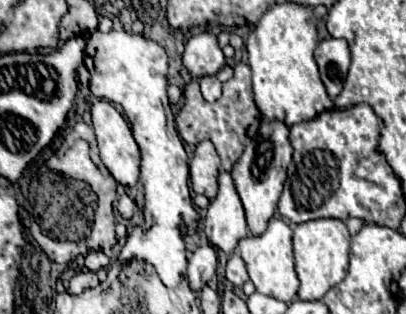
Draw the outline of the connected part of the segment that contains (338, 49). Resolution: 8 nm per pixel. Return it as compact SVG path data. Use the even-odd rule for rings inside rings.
M326 38L318 42L314 56L330 98L336 98L342 92L342 84L350 66L350 50L346 40Z

